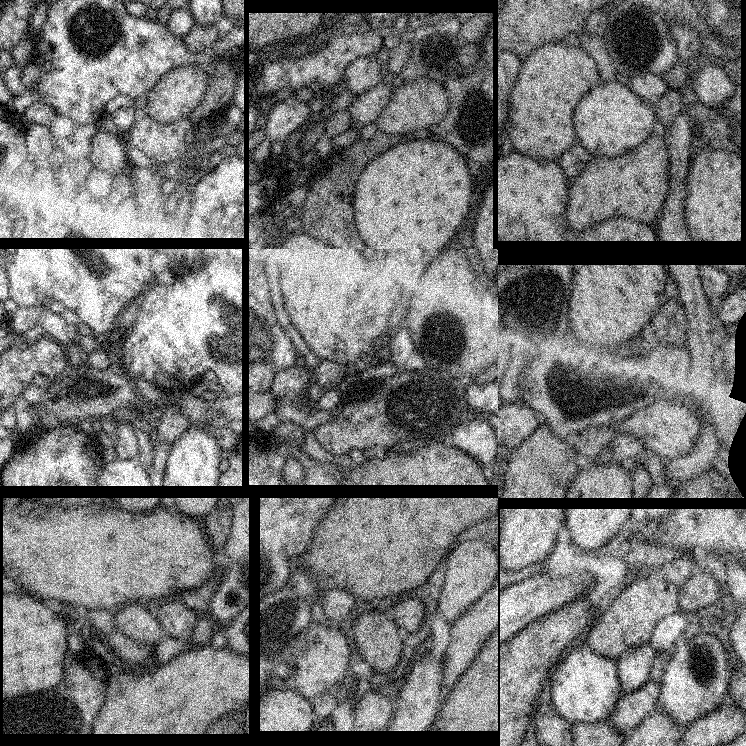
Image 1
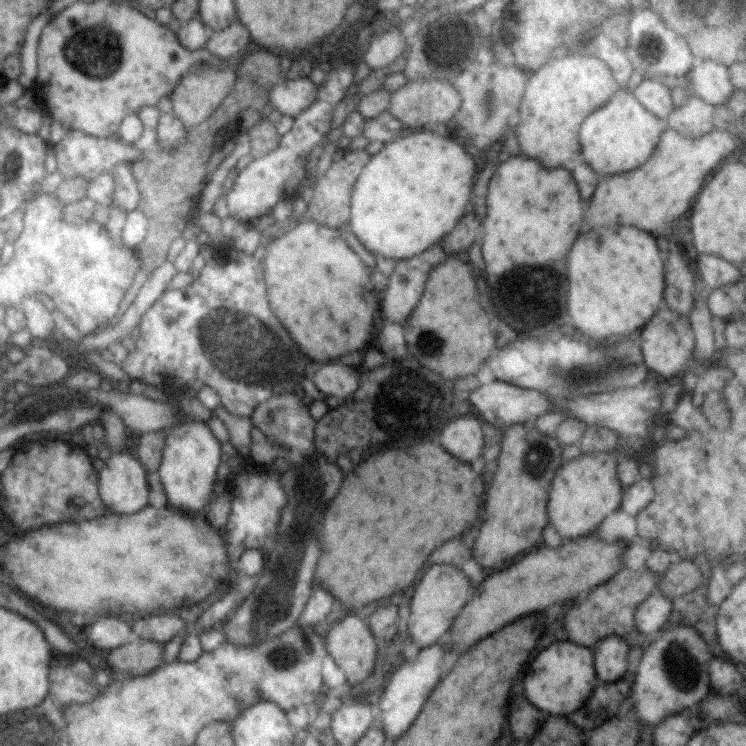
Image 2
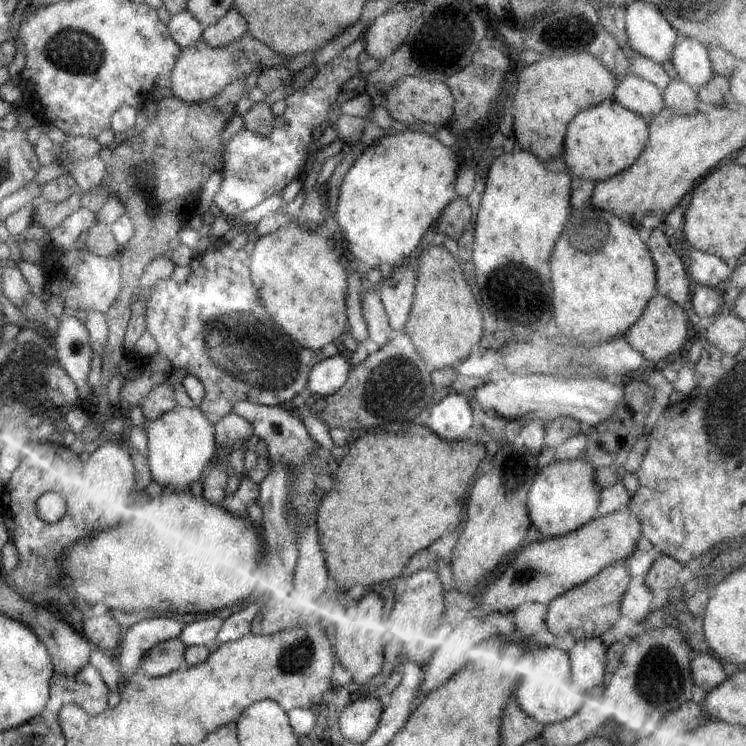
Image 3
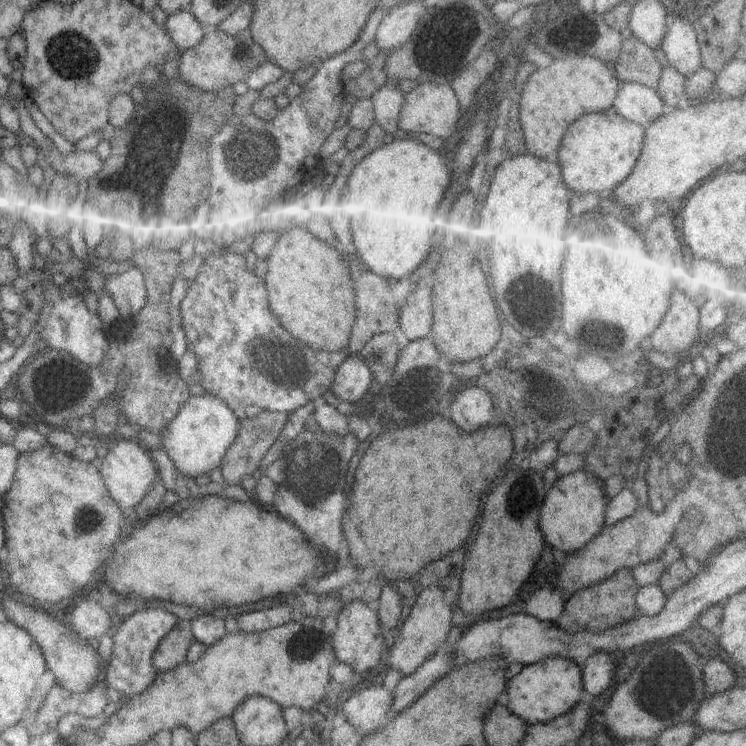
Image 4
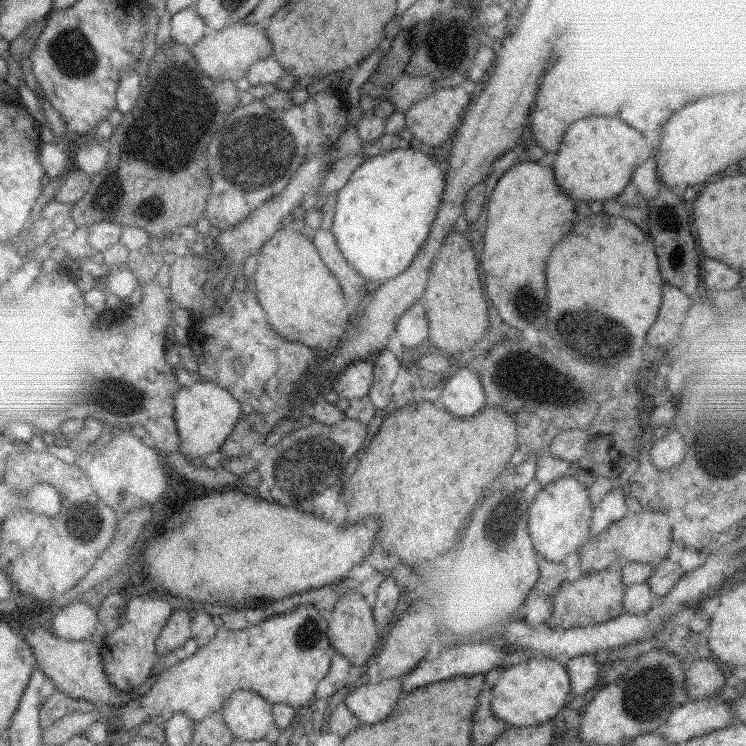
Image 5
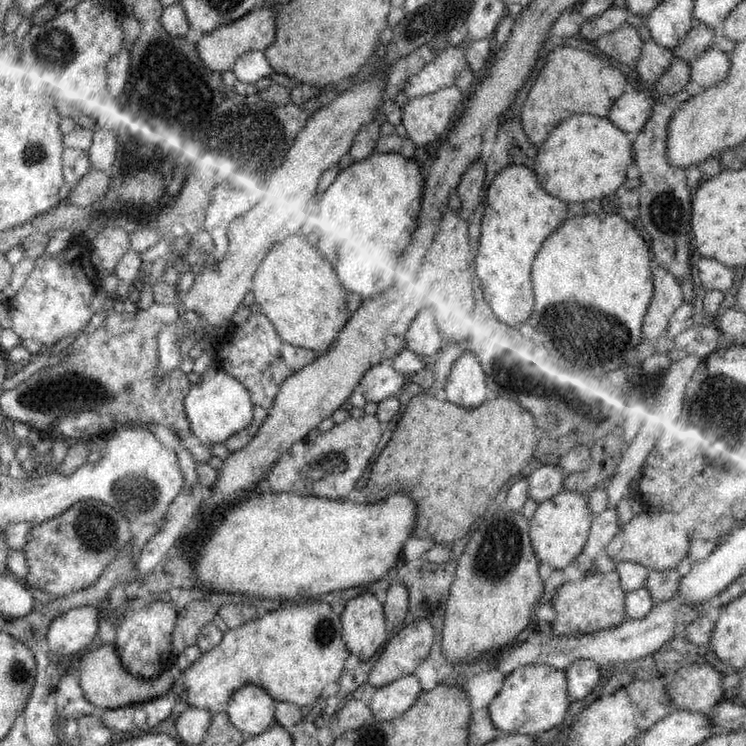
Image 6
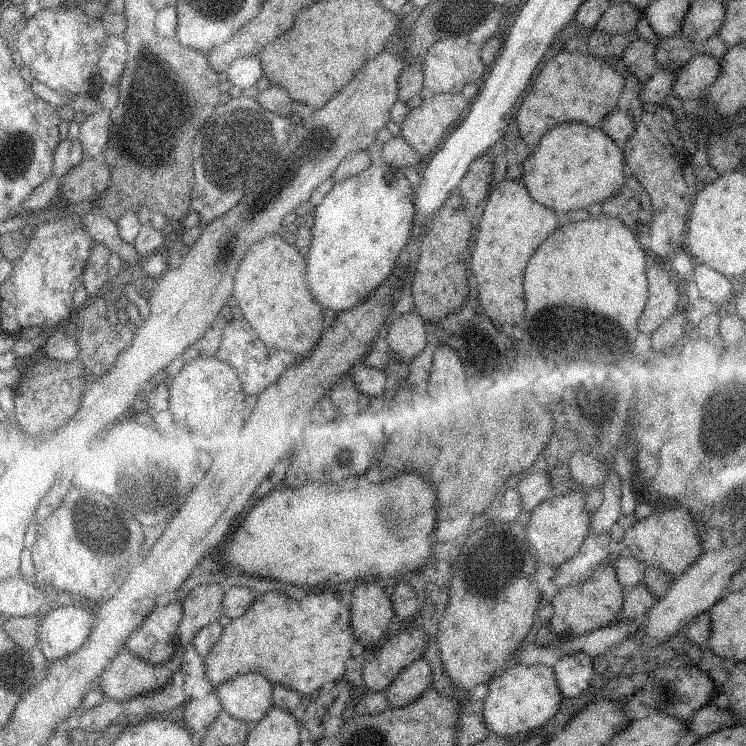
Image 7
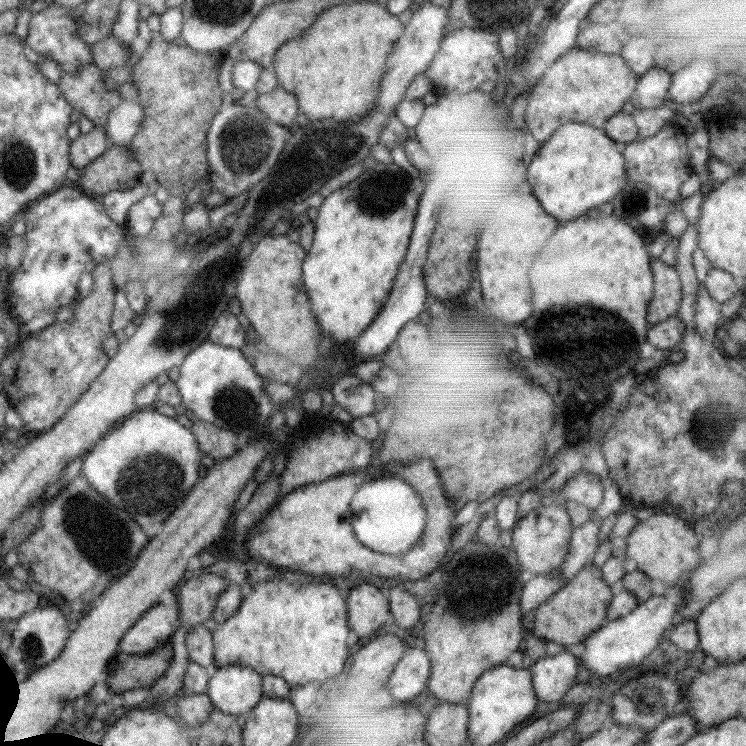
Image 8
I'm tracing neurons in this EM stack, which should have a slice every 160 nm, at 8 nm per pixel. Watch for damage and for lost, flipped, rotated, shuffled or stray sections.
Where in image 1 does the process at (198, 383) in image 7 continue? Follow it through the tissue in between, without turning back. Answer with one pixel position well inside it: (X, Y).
(190, 476)

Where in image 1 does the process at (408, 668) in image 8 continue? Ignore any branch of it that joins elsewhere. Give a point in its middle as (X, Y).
(373, 713)

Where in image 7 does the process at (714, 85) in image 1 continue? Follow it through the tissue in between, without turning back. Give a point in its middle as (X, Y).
(666, 13)

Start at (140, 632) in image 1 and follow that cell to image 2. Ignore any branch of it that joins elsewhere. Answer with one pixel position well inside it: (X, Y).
(106, 634)

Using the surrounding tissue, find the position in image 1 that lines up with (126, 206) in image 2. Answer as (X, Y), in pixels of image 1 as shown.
(112, 196)

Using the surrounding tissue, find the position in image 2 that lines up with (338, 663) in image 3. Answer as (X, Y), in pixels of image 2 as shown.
(329, 659)

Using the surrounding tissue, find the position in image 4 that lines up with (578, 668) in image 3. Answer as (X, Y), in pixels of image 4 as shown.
(595, 672)

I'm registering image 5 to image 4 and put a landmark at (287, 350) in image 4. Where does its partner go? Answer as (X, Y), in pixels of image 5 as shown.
(279, 349)

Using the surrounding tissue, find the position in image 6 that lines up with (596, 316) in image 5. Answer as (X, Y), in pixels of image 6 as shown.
(589, 312)

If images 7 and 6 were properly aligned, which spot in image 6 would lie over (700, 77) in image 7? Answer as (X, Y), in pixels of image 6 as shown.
(702, 72)

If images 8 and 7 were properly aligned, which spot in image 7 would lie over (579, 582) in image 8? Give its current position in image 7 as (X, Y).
(588, 581)

